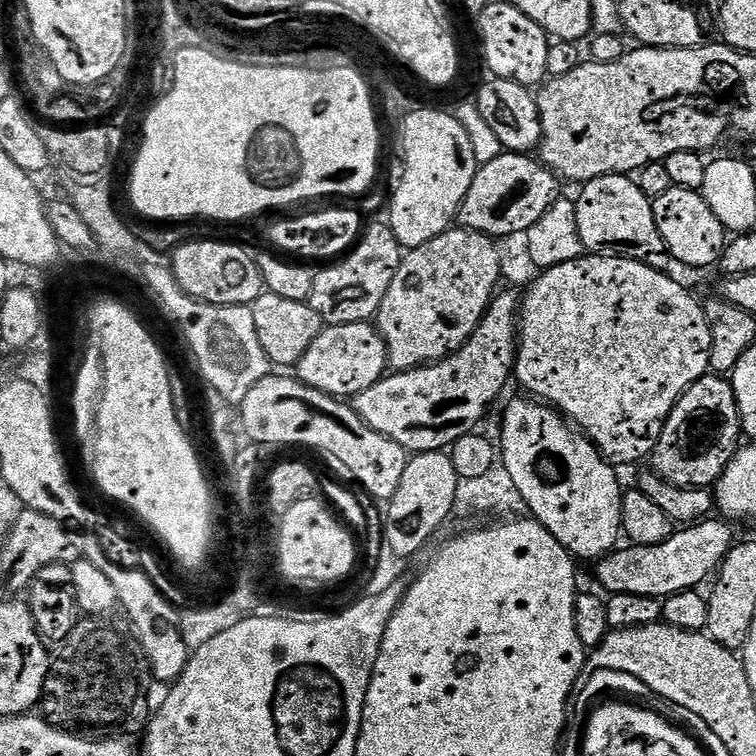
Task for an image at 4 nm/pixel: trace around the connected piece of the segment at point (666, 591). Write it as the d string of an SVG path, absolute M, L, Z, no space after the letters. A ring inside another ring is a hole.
M705 518L673 531L672 537L666 542L617 547L595 561L596 580L608 594L642 594L667 598L699 589L699 584L719 569L726 554L732 549L734 537L731 527L733 525L727 519Z

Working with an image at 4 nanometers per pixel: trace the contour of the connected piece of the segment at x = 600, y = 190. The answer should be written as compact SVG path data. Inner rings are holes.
M624 174L599 176L583 185L580 197L575 197L578 234L585 249L592 254L625 256L627 260L640 260L651 268L667 269L673 263L662 234L654 222L652 201L642 194L635 179Z

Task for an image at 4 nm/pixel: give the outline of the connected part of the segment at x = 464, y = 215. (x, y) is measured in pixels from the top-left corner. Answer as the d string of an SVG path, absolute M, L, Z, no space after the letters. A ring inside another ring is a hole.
M503 151L494 162L479 165L474 174L474 182L470 182L470 190L466 190L466 198L460 207L458 224L461 228L469 228L472 232L481 232L483 236L505 238L519 231L528 232L532 226L548 210L556 200L561 199L561 181L547 164L528 154Z

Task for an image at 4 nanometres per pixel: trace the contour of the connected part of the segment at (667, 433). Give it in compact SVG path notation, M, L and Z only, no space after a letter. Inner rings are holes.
M709 374L691 384L668 415L650 464L674 486L711 489L736 455L741 440L738 402L732 385L723 375Z

